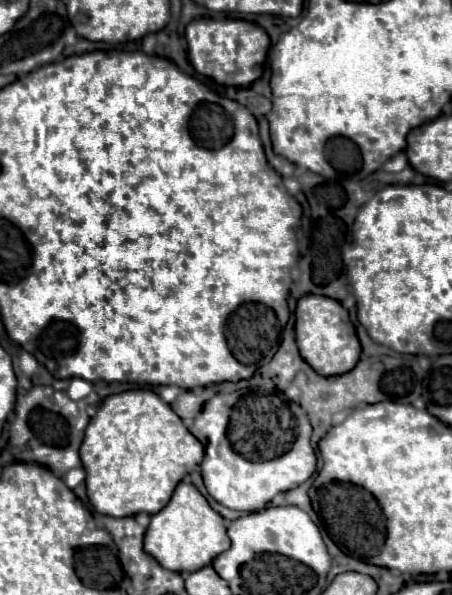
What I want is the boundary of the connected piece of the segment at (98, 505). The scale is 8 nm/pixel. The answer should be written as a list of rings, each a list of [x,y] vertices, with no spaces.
[[[132,389],[110,395],[88,423],[80,447],[86,471],[88,499],[102,515],[130,517],[140,511],[158,513],[186,473],[204,457],[200,441],[184,427],[182,419],[148,389]]]

